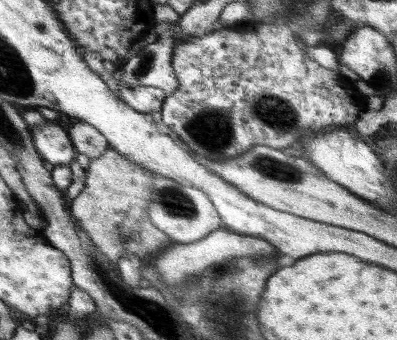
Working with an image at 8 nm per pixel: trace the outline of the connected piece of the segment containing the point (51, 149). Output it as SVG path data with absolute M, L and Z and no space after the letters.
M53 121L31 128L32 140L42 160L54 166L69 165L77 154L68 133Z

